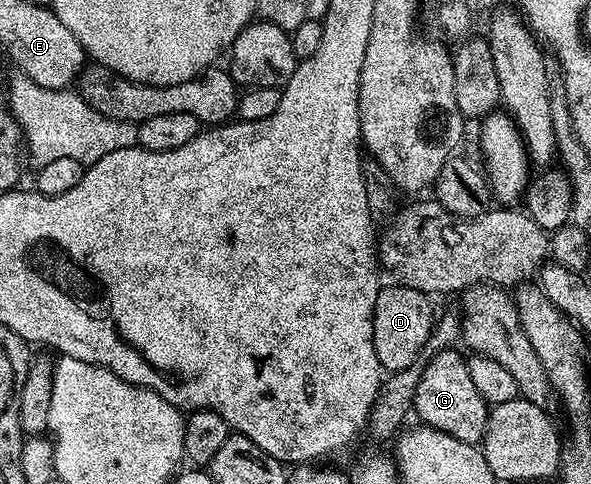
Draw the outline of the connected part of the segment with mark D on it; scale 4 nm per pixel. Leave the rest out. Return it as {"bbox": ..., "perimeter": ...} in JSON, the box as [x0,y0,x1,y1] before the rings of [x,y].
{"bbox":[372,283,435,373],"perimeter":[[[400,283],[392,284],[382,286],[377,293],[372,337],[376,358],[379,359],[382,370],[387,373],[398,373],[416,364],[422,356],[425,343],[435,324],[435,312],[433,313],[430,303],[432,300],[428,294]]]}

